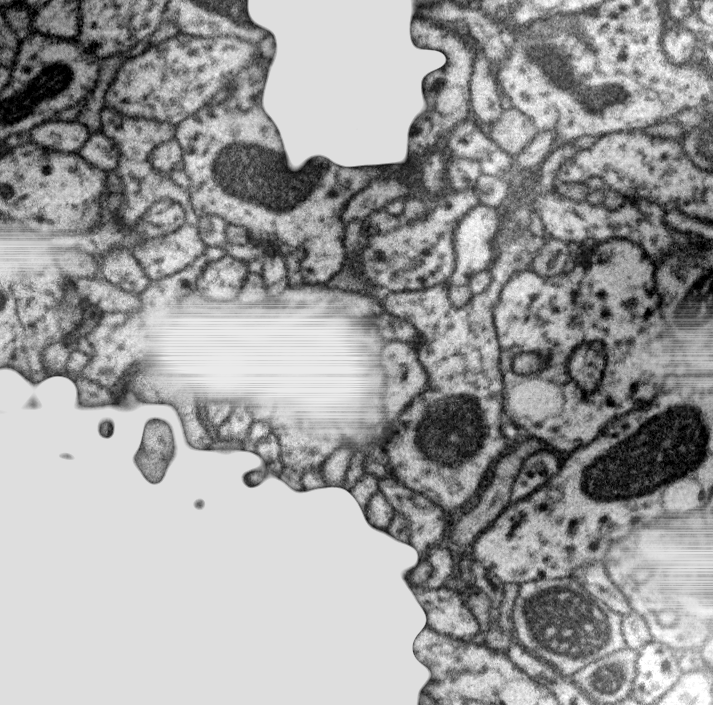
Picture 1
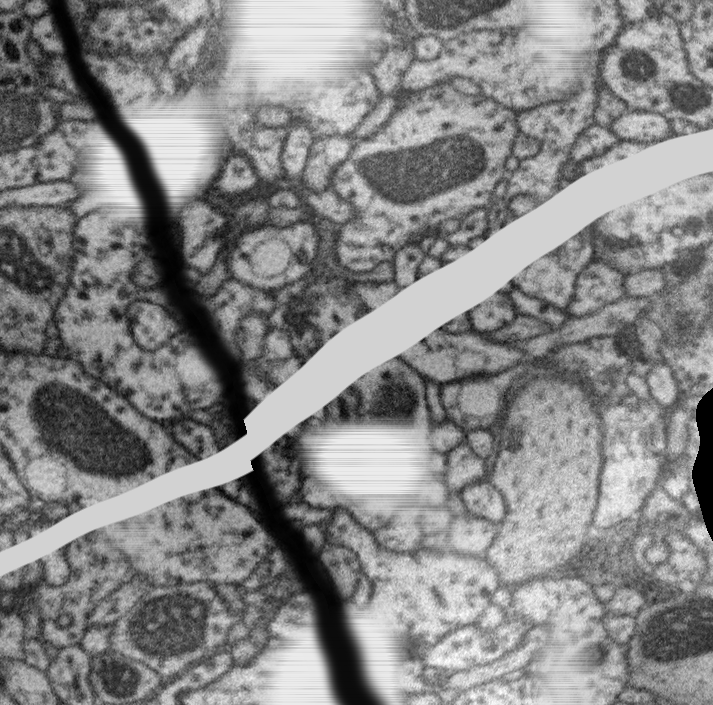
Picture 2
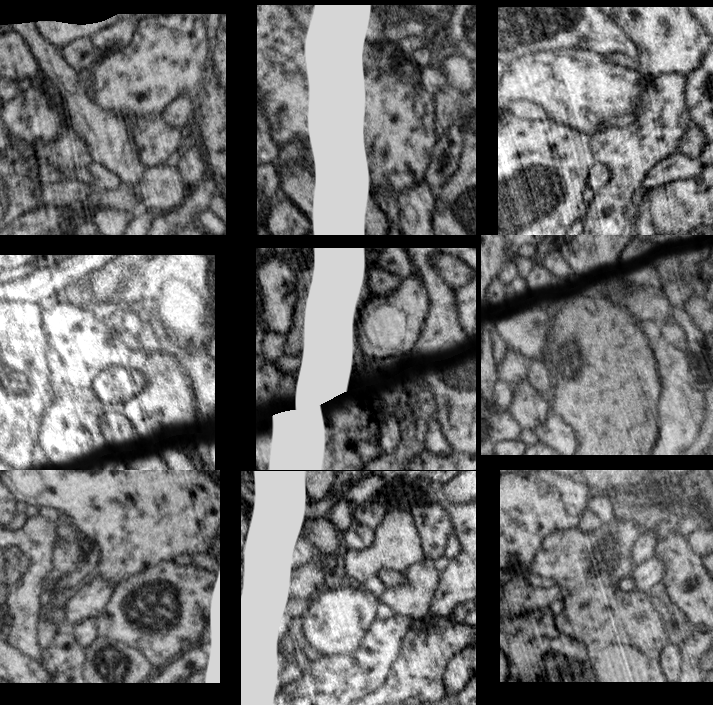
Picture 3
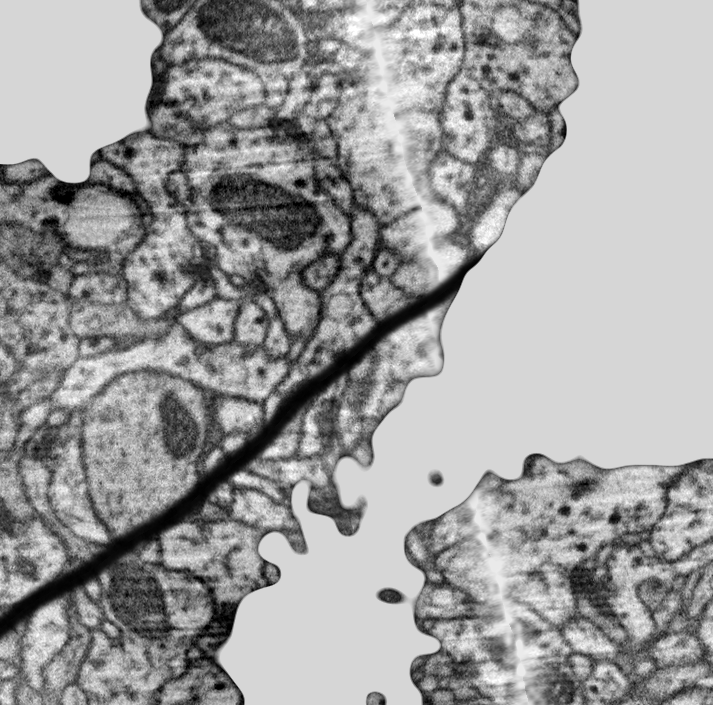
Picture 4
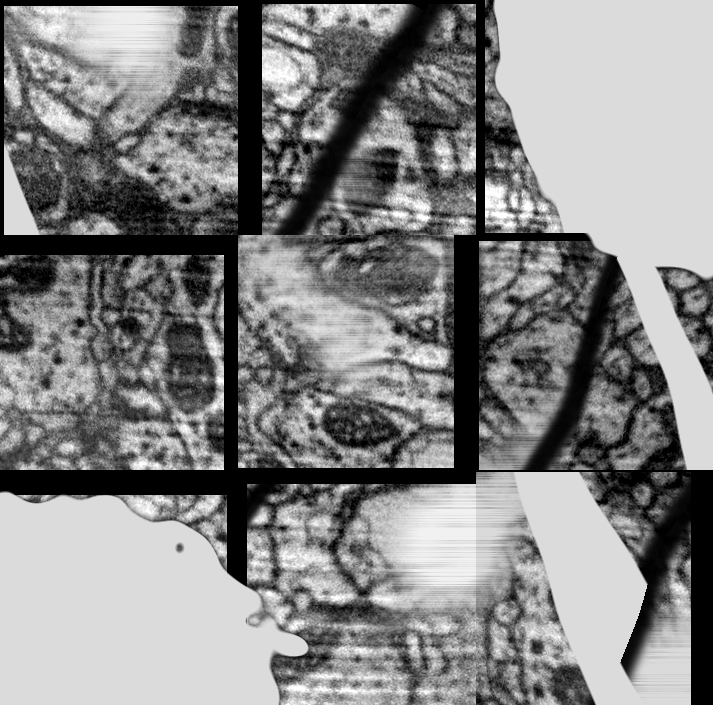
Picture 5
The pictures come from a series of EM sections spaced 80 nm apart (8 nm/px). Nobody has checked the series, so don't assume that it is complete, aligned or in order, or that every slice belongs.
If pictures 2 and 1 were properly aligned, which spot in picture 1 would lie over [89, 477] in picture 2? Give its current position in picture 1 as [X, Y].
[644, 499]

